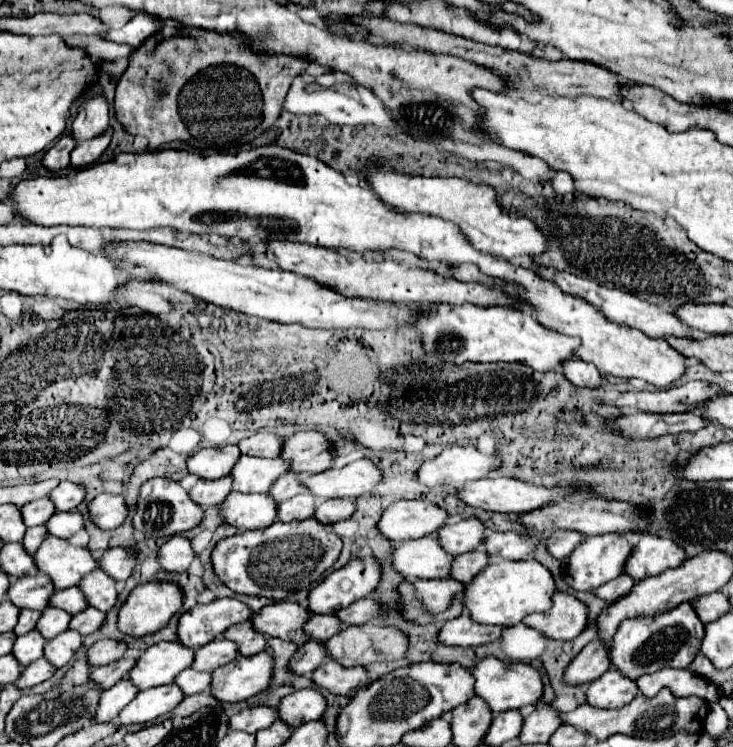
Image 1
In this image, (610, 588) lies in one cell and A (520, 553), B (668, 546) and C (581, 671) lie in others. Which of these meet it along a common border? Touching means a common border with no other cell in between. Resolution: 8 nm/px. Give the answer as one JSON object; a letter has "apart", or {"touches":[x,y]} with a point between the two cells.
{"A":"apart","B":{"touches":[629,577]},"C":"apart"}

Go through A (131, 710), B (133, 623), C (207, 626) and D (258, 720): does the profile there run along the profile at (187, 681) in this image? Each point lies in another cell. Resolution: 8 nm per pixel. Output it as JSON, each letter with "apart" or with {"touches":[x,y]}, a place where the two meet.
{"A":{"touches":[179,687]},"B":"apart","C":"apart","D":"apart"}

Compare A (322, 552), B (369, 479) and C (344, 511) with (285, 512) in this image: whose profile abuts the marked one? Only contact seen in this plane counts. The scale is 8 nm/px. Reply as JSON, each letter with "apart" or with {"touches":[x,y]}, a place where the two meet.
{"A":{"touches":[293,521]},"B":{"touches":[313,495]},"C":{"touches":[314,509]}}

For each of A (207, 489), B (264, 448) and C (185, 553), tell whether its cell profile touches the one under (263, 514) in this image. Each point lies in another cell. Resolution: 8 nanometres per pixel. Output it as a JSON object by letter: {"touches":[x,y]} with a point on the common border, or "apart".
{"A":{"touches":[225,498]},"B":"apart","C":"apart"}

